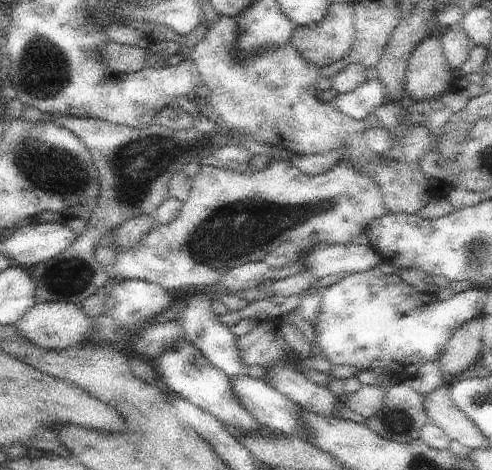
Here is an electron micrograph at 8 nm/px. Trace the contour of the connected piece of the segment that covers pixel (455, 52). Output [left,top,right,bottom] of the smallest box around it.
[440,24,476,68]

